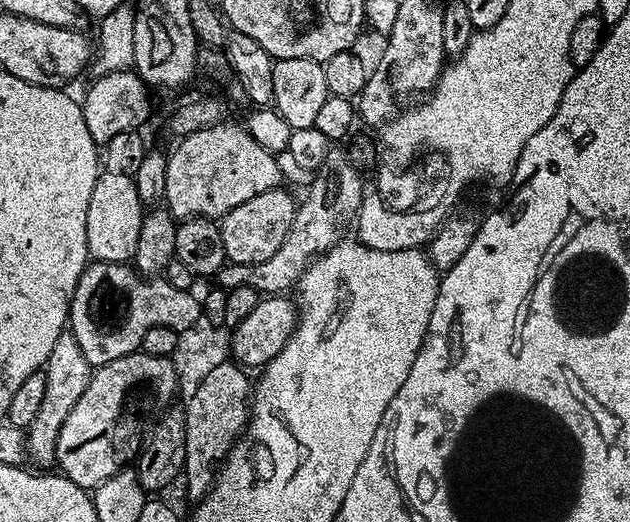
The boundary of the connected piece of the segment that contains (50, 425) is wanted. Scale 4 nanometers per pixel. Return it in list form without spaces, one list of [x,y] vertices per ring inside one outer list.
[[[67,329],[61,334],[59,341],[55,341],[55,349],[51,349],[51,357],[47,357],[43,370],[47,381],[47,397],[43,397],[43,405],[35,421],[31,421],[31,425],[27,428],[27,451],[32,458],[33,455],[37,458],[38,468],[49,469],[57,461],[59,429],[63,429],[67,413],[71,413],[71,409],[75,409],[76,403],[79,402],[79,397],[83,397],[95,368],[87,361],[87,357],[83,357],[79,341],[75,341],[73,332]]]

